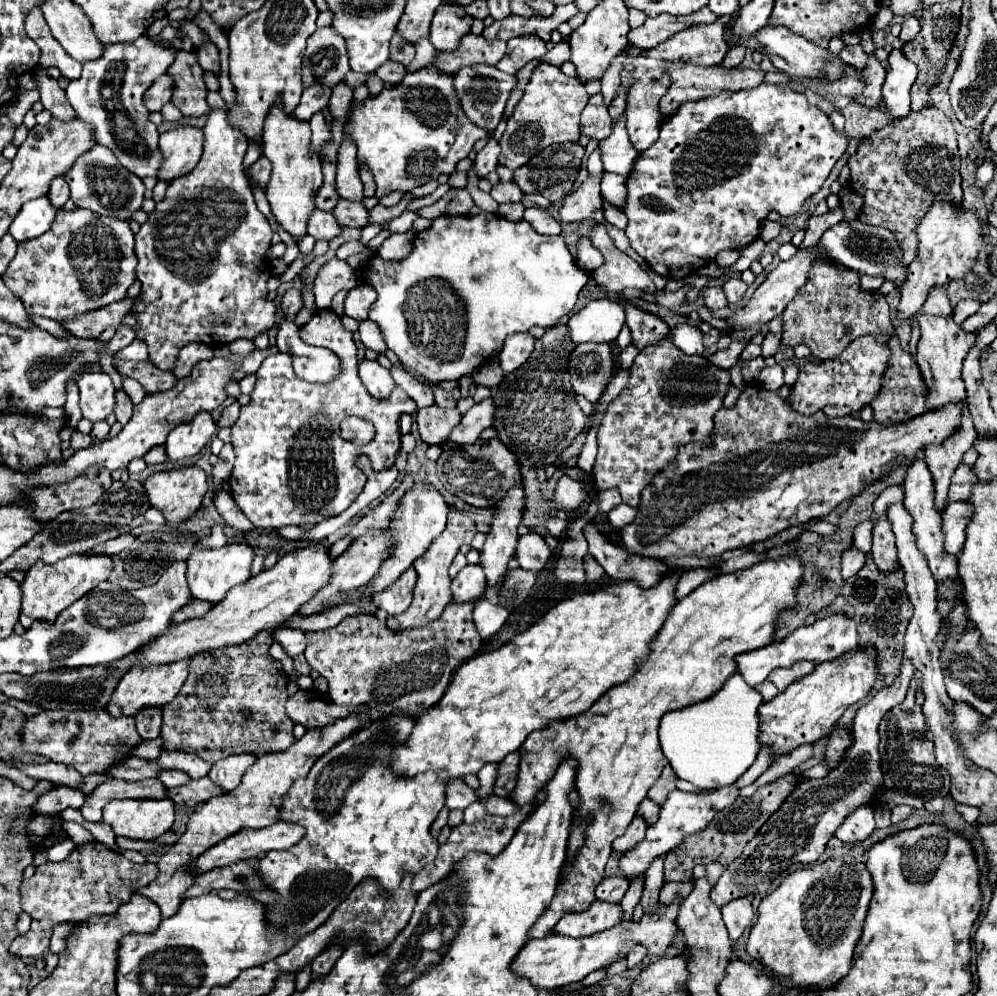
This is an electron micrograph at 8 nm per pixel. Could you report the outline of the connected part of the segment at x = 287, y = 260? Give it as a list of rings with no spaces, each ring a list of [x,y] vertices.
[[[275,222],[281,241],[287,245],[286,252],[282,257],[285,264],[290,265],[299,255],[300,250],[297,243],[292,239],[291,235],[282,229],[282,226]]]

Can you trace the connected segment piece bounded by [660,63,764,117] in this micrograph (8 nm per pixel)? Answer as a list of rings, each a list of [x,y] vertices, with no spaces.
[[[666,63],[666,69],[668,73],[672,75],[672,87],[668,89],[668,93],[660,99],[660,113],[664,117],[670,117],[672,113],[676,113],[676,109],[680,109],[682,103],[686,101],[700,101],[704,97],[714,97],[716,93],[720,91],[740,91],[740,89],[748,89],[748,87],[756,87],[764,81],[764,71],[762,69],[744,69],[744,67],[738,67],[738,69],[732,69],[732,71],[726,71],[722,69],[720,65],[714,65],[714,67],[694,67],[694,65],[672,65],[672,63]]]

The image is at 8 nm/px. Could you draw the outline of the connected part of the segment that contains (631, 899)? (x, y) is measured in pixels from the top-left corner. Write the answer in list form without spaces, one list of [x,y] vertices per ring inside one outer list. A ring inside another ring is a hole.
[[[636,881],[636,885],[630,885],[630,889],[626,891],[626,895],[624,895],[624,899],[620,901],[620,905],[622,905],[622,909],[624,909],[624,919],[622,921],[628,921],[628,919],[632,919],[632,913],[634,913],[634,907],[638,905],[638,901],[640,901],[640,897],[642,897],[642,883],[640,881]]]

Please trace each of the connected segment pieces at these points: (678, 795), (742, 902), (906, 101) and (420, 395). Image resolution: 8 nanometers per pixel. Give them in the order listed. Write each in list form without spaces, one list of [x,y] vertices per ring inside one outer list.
[[[728,785],[728,789],[716,789],[714,793],[702,793],[702,795],[694,795],[694,793],[686,793],[686,791],[678,791],[678,789],[672,791],[668,795],[668,799],[664,801],[664,805],[660,807],[658,821],[654,825],[648,825],[644,841],[620,857],[618,867],[622,869],[624,877],[628,881],[644,879],[648,867],[652,865],[652,861],[656,857],[664,857],[672,849],[678,849],[676,845],[682,845],[684,837],[702,831],[724,807],[732,805],[732,801],[736,801],[736,797],[738,797],[738,789],[734,785]]]
[[[740,897],[722,907],[722,919],[726,923],[726,929],[732,941],[742,937],[744,929],[752,925],[752,917],[754,917],[754,911],[752,911],[752,903],[748,897]]]
[[[894,49],[888,57],[886,81],[882,85],[882,99],[886,113],[892,121],[908,117],[910,109],[910,89],[918,77],[918,67],[904,57],[902,51]]]
[[[394,365],[392,367],[392,379],[398,387],[402,387],[414,401],[418,407],[430,407],[434,403],[434,395],[432,389],[428,389],[426,385],[422,385],[418,379],[414,379],[410,373],[406,373],[402,367]]]

